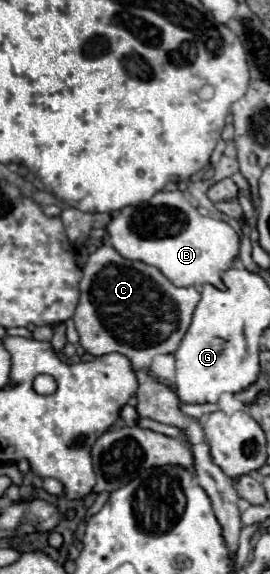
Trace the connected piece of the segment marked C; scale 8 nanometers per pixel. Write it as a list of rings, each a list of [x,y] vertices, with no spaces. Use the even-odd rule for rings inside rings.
[[[104,245],[100,249],[102,251],[94,251],[88,257],[84,265],[84,277],[80,281],[80,301],[74,313],[74,323],[80,335],[80,345],[92,357],[102,357],[108,353],[122,353],[130,359],[134,371],[148,369],[154,355],[168,355],[178,349],[192,321],[196,303],[200,301],[200,293],[196,291],[196,287],[172,285],[156,267],[150,267],[140,261],[128,261],[120,257],[110,245]]]

